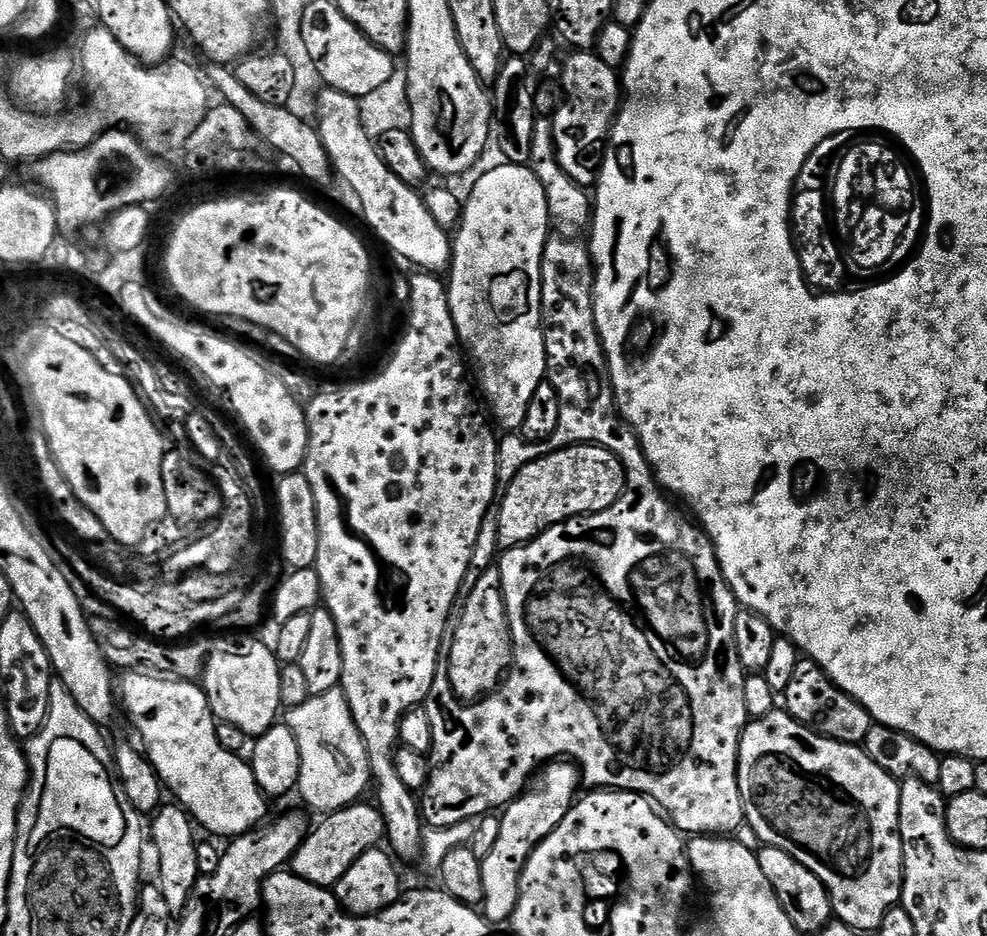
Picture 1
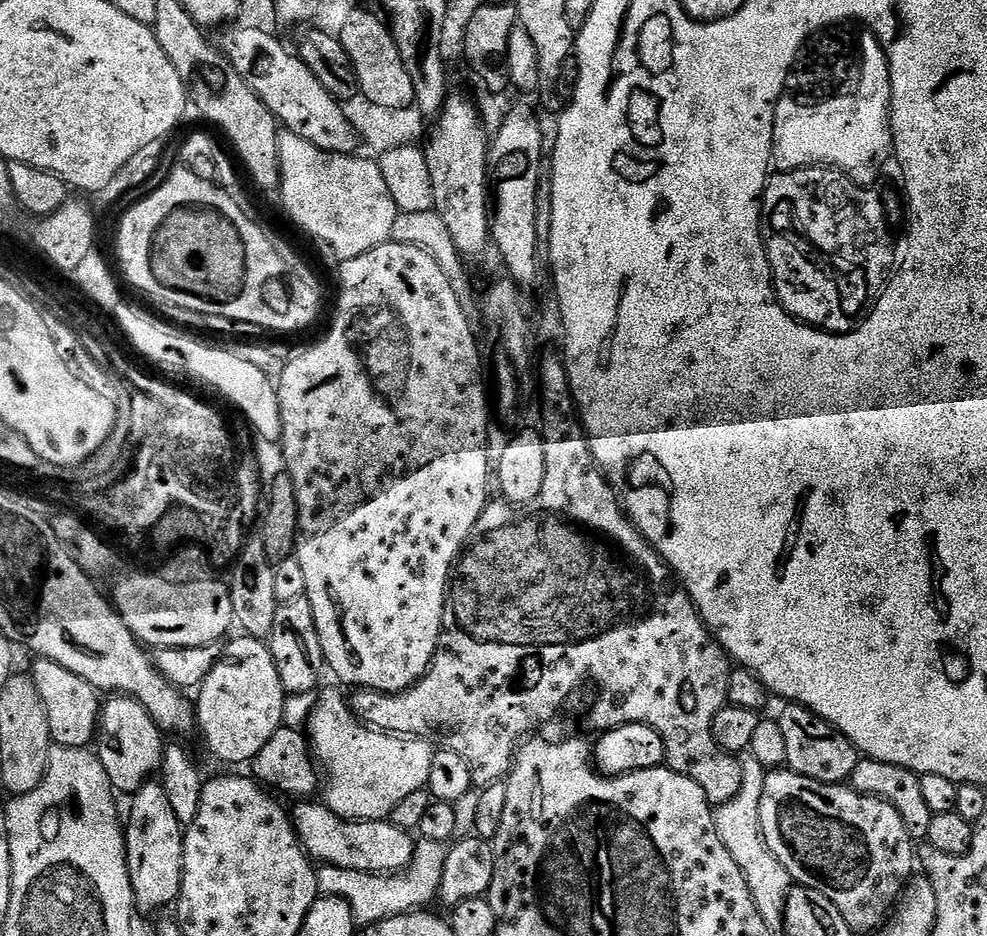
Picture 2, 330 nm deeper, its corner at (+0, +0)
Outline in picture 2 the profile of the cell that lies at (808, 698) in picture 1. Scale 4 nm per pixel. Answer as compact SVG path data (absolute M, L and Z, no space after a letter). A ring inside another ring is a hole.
M791 702L778 713L780 729L786 741L787 771L797 772L827 784L842 784L851 777L854 766L862 759L856 747L830 722L826 722L810 709Z

